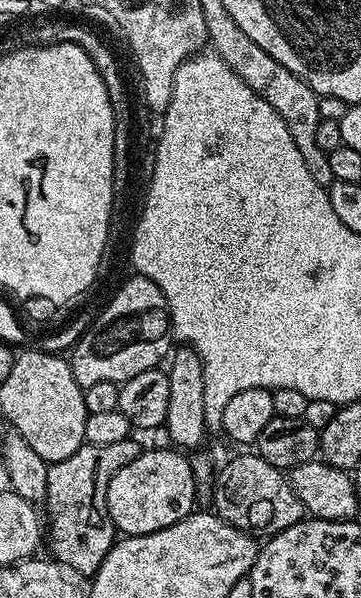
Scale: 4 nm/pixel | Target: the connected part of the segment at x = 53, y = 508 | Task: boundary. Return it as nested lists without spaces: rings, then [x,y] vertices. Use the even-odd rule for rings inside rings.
[[[134,437],[117,440],[114,444],[87,442],[73,456],[52,462],[47,468],[47,500],[45,518],[51,521],[51,550],[54,561],[69,564],[78,574],[94,576],[117,541],[117,531],[109,516],[107,493],[109,480],[125,468],[141,452]]]

